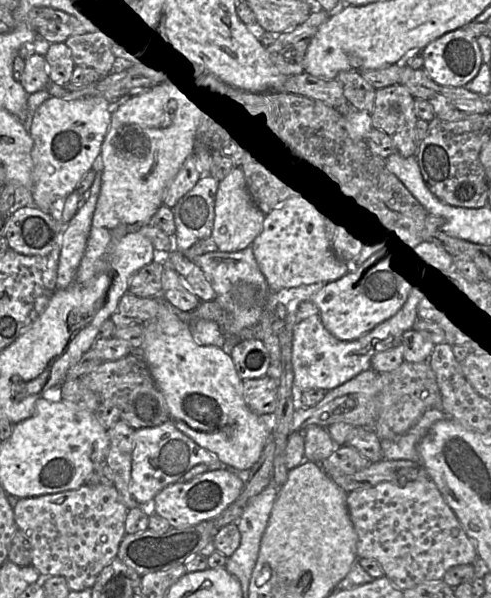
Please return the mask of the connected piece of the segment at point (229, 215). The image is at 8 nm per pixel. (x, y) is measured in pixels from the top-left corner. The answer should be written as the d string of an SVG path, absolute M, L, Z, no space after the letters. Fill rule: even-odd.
M234 167L220 181L215 200L215 219L211 237L219 251L237 252L250 247L263 229L265 214L253 203L248 192L244 173L240 167Z

